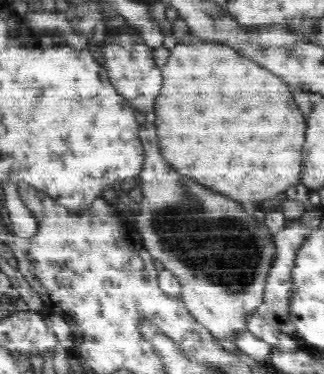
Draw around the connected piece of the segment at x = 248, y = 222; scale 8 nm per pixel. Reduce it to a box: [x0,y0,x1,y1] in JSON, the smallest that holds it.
[136,120,275,340]

